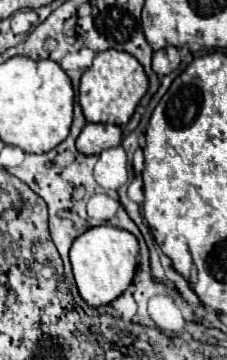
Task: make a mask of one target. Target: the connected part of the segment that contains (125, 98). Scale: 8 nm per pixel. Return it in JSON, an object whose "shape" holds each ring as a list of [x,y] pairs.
{"shape":[[[104,50],[96,54],[94,64],[82,74],[78,100],[88,122],[124,126],[132,118],[146,90],[148,90],[146,72],[132,54],[118,52],[118,50]]]}

